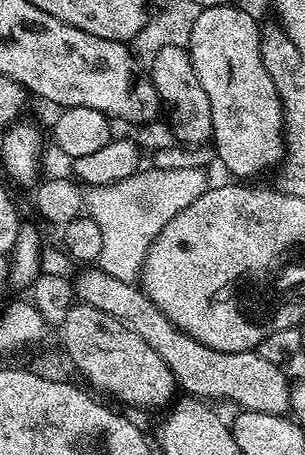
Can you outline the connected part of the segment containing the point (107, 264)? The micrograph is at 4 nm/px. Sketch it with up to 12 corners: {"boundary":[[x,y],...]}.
{"boundary":[[206,168],[90,186],[97,267],[134,284],[160,231],[212,188]]}

